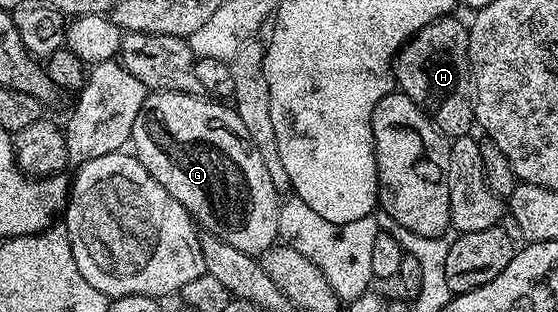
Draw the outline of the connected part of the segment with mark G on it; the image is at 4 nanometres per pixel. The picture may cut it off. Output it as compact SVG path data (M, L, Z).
M178 91L146 94L133 122L131 147L147 173L187 209L198 228L254 257L278 242L279 193L232 106Z

